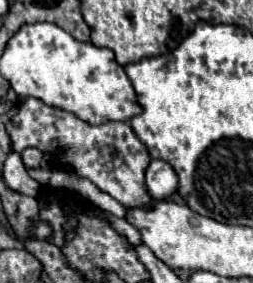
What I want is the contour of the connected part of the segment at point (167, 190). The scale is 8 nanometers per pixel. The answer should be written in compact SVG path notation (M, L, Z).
M153 160L145 172L147 190L153 198L169 198L179 188L179 178L175 178L175 170L167 166L163 160Z

